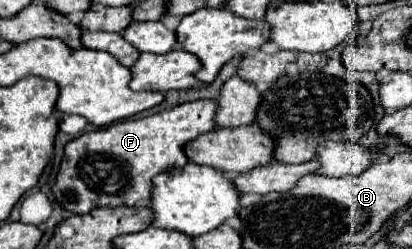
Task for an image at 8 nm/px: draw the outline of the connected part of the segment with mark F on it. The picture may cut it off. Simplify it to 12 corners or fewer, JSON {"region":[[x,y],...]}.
{"region":[[191,101],[79,135],[55,199],[77,215],[147,205],[153,177],[217,129]]}

